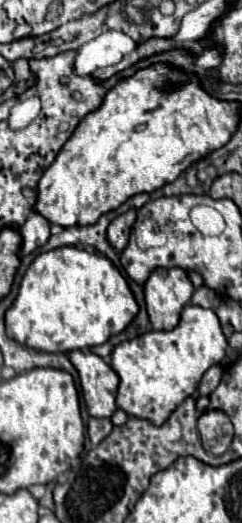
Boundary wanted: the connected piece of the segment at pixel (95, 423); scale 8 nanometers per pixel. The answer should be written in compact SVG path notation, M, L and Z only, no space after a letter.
M90 418L88 420L88 436L92 446L98 446L112 430L112 422L110 418Z

